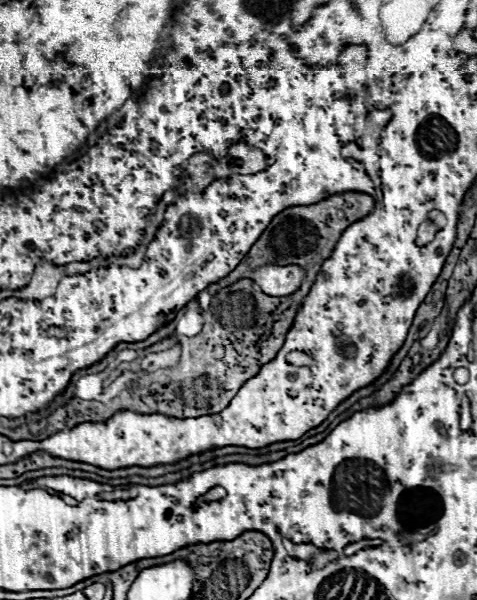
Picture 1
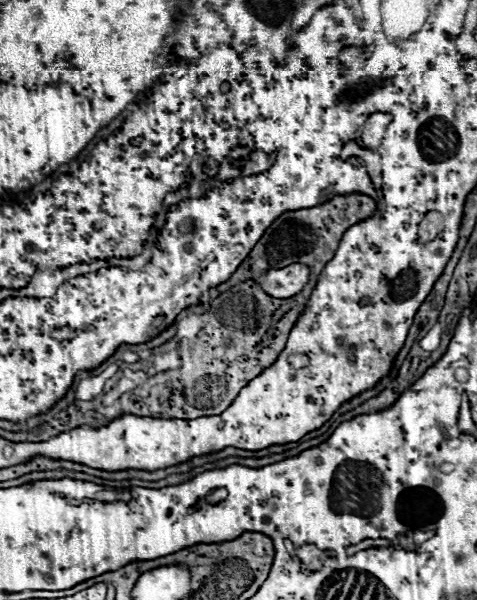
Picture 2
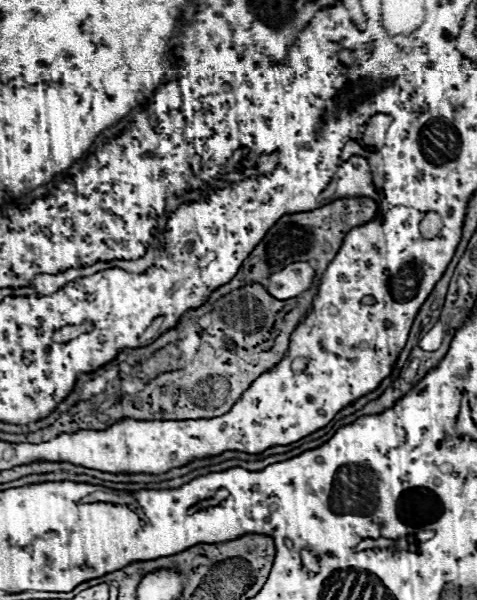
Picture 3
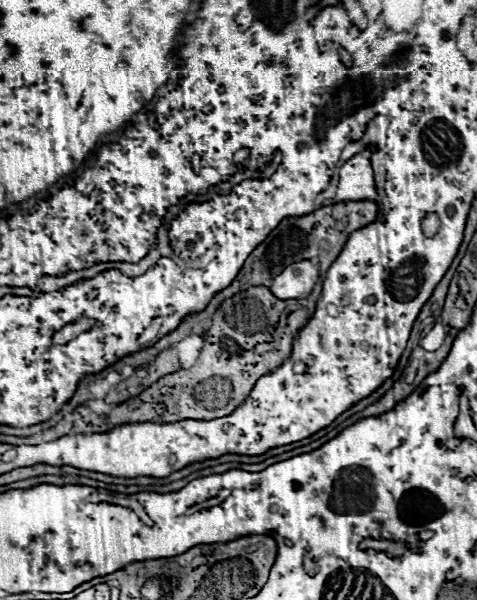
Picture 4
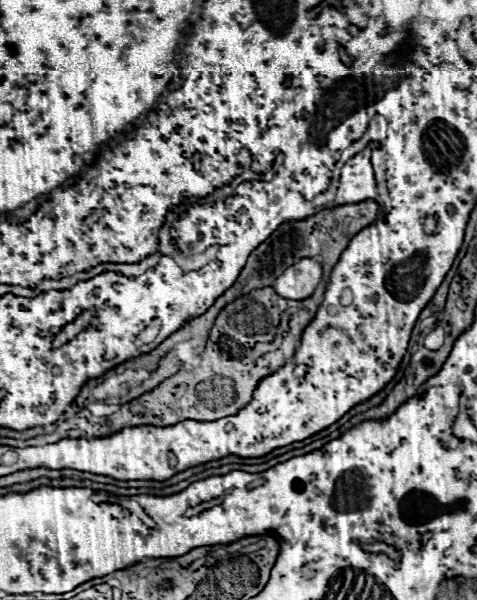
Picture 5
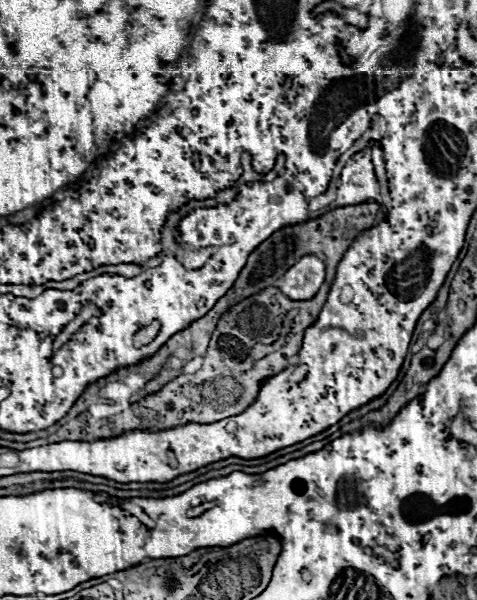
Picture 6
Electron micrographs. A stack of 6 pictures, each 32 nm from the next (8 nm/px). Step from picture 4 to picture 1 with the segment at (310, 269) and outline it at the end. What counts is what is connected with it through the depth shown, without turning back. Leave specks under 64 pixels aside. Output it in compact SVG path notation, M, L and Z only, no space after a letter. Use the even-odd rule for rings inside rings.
M290 264L290 266L264 266L264 268L258 268L254 272L252 280L268 296L290 296L300 288L304 276L306 276L306 270L302 266Z

